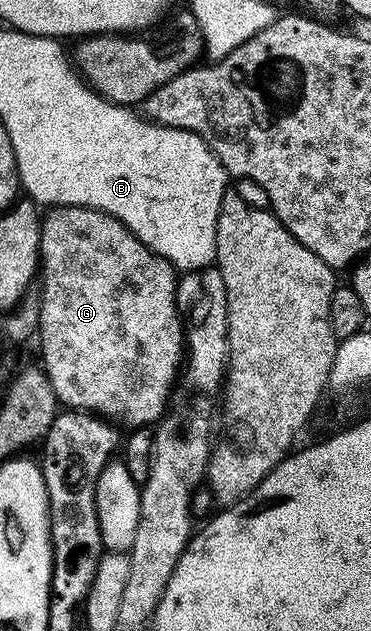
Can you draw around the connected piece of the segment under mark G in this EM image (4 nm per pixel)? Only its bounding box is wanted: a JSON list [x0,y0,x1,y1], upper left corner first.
[36,206,185,430]

